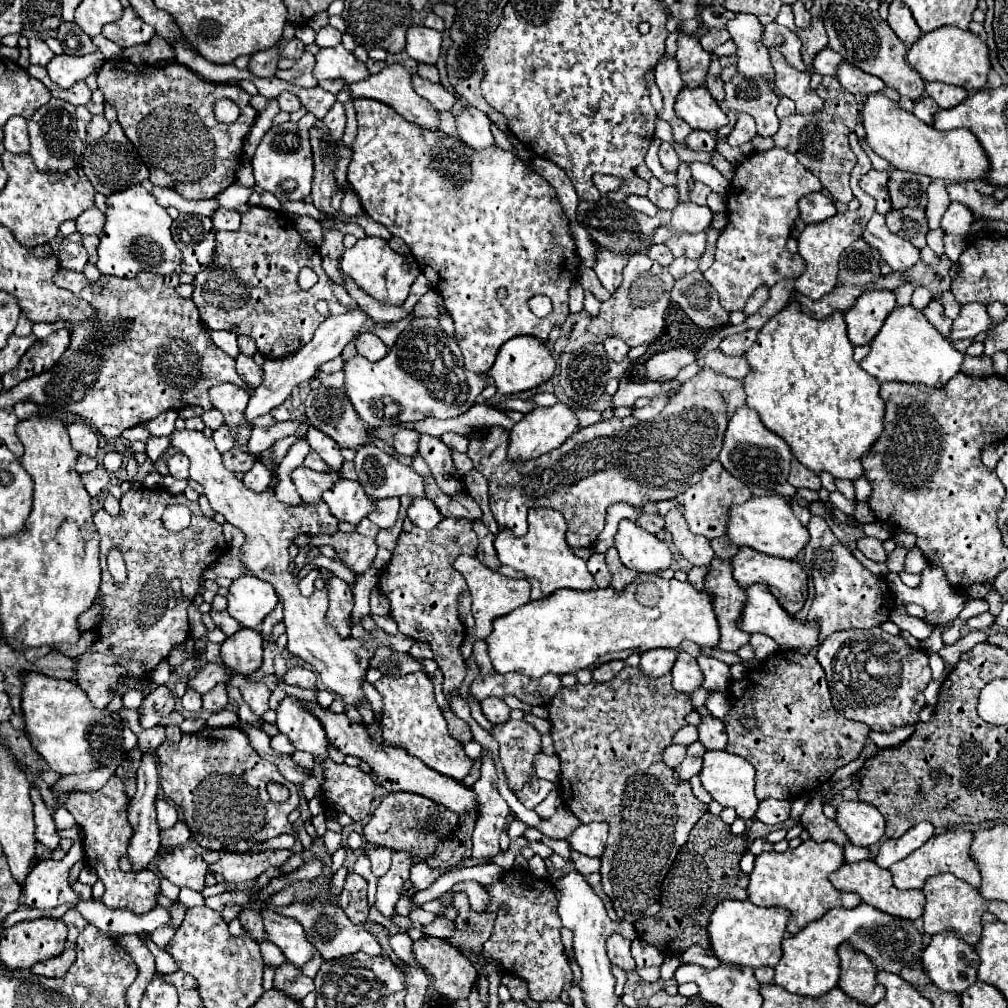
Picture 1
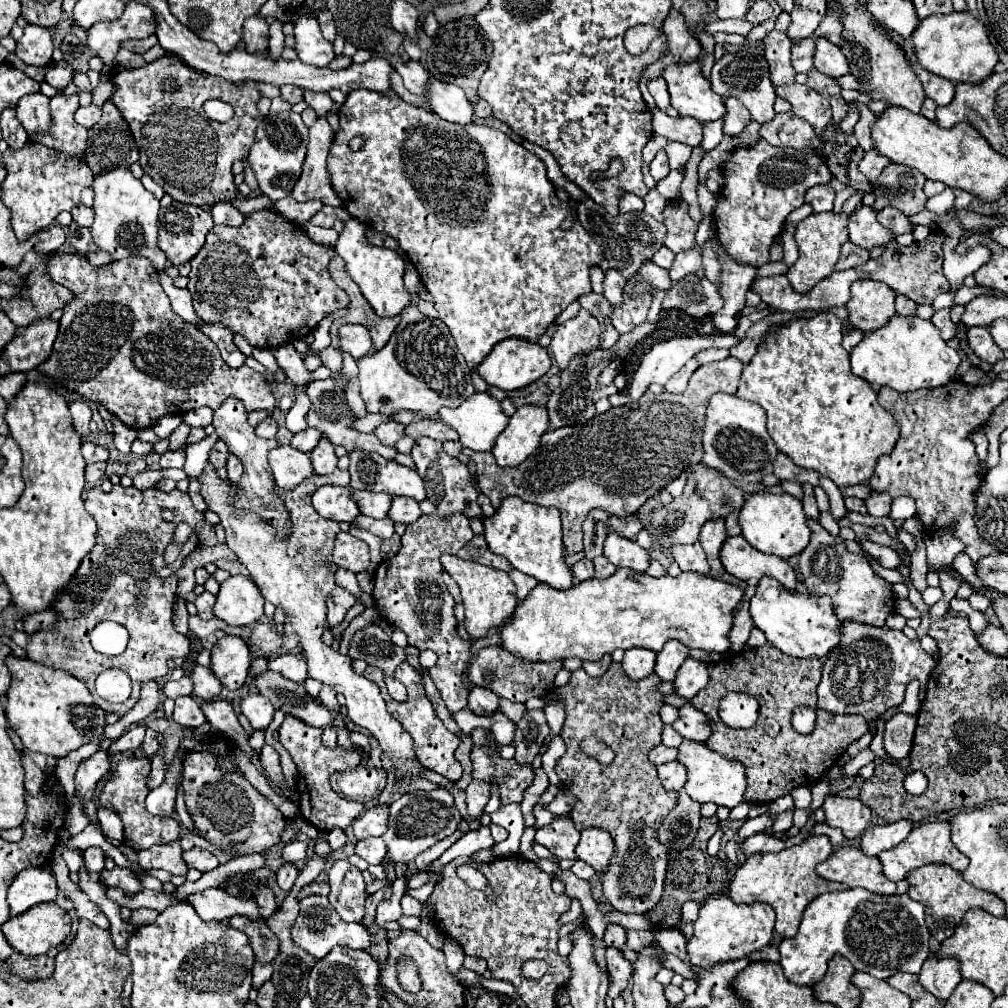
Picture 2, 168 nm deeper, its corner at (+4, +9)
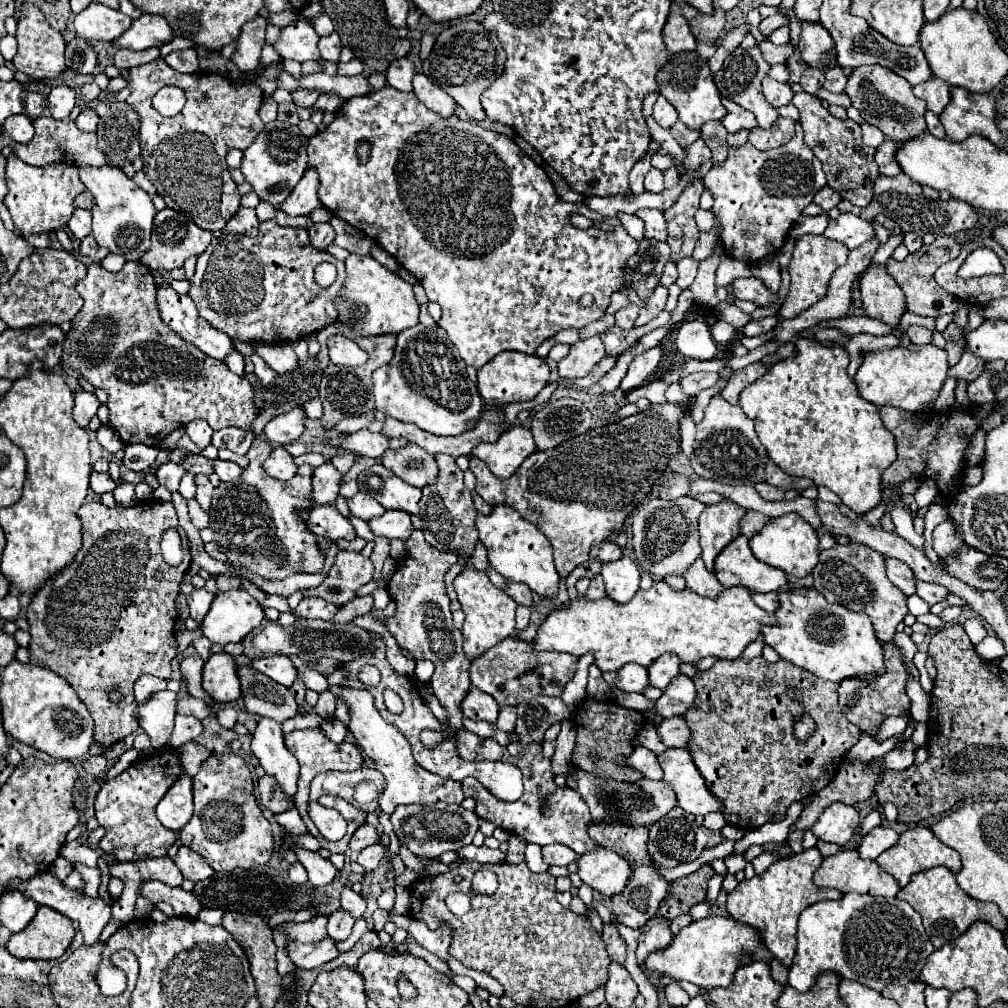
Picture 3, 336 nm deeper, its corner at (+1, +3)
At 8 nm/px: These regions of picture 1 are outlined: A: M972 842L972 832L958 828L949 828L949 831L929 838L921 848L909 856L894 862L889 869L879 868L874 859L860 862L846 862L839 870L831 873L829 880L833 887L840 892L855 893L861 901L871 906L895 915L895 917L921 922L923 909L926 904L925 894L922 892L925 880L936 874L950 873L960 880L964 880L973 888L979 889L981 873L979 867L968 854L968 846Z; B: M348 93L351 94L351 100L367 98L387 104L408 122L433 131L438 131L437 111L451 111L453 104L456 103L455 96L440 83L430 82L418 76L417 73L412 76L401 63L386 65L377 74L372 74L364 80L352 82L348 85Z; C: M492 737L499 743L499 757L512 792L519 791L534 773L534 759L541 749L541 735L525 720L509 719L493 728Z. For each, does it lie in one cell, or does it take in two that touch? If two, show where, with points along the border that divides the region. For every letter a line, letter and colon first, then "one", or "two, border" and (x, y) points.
A: two, border (889, 869), (892, 883), (896, 887), (921, 889)
B: two, border (412, 76), (410, 78), (411, 88), (436, 111)
C: one

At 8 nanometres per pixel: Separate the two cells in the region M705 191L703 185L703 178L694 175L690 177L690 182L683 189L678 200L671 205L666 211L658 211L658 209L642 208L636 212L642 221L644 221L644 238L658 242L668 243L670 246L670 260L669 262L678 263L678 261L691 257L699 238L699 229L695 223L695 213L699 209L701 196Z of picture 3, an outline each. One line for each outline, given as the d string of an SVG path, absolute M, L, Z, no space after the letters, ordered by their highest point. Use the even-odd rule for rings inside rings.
M694 175L683 189L678 200L663 212L667 223L667 241L670 246L669 262L691 257L699 238L699 229L695 223L695 213L699 209L701 196L705 191L703 178Z
M642 208L636 214L644 221L644 238L658 242L667 241L667 223L662 211L658 209Z

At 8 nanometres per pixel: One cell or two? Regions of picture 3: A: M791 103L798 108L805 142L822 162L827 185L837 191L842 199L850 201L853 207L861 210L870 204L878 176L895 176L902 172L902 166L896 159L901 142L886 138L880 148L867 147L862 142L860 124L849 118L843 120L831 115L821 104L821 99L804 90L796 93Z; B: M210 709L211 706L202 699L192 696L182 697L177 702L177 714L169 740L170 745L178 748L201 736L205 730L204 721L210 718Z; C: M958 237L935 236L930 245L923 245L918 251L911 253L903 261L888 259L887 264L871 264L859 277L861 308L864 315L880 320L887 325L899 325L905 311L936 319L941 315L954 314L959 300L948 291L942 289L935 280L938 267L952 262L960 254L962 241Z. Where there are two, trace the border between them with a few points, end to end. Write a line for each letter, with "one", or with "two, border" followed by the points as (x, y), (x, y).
A: two, border (878, 148), (873, 158), (881, 174)
B: two, border (176, 714), (188, 714), (203, 721)
C: two, border (887, 264), (887, 272), (896, 281), (905, 297), (905, 308), (907, 310)

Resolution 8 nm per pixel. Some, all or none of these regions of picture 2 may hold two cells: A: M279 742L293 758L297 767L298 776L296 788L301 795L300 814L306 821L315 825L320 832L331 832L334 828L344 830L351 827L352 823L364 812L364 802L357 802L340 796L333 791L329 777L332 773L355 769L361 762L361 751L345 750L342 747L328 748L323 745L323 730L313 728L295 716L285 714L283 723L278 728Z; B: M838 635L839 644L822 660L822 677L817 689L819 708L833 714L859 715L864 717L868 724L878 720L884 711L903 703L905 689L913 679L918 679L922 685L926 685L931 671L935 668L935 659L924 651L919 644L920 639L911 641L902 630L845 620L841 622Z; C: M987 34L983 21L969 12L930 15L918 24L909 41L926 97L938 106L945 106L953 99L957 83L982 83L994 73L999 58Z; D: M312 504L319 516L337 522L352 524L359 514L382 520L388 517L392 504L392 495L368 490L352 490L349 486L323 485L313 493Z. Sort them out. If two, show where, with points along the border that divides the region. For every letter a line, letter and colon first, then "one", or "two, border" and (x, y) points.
A: one
B: one
C: two, border (916, 64), (950, 79), (955, 84)
D: two, border (352, 490), (351, 495), (360, 513)

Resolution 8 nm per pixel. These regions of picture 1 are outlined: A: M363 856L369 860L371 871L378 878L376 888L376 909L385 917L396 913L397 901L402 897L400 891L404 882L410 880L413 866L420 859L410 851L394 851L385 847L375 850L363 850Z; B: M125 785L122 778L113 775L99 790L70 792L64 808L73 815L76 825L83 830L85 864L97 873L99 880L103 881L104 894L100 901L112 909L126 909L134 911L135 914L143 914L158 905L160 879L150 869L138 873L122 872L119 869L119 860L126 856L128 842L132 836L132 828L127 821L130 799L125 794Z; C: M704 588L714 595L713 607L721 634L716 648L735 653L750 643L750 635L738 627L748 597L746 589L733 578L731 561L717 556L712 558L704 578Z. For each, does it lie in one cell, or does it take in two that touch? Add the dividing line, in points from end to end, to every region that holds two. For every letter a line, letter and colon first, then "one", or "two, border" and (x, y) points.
A: two, border (392, 853), (390, 855), (390, 864), (385, 873), (378, 878)
B: one
C: one

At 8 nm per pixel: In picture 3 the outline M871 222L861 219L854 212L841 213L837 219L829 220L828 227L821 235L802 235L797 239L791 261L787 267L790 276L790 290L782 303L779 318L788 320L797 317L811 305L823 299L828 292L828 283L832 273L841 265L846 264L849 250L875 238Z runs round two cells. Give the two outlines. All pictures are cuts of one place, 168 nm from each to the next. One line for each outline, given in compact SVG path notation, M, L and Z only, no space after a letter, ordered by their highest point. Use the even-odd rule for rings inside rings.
M848 212L841 213L837 219L829 220L822 235L826 239L842 243L851 250L870 242L870 239L875 238L874 233L871 222L861 219L854 212Z
M802 235L797 239L791 261L787 267L790 276L790 290L786 300L782 303L779 318L788 320L797 317L811 305L823 299L828 292L828 283L832 273L841 265L846 264L849 249L842 243L826 239L821 235Z

